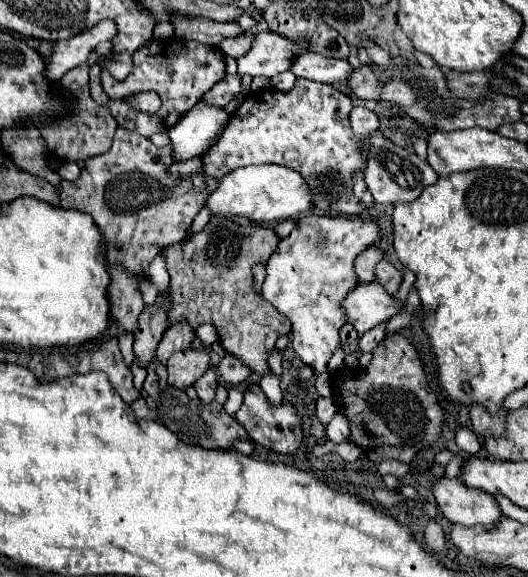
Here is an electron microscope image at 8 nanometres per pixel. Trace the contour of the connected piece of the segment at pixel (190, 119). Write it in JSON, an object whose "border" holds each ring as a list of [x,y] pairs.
{"border":[[[199,100],[189,112],[179,118],[179,124],[171,128],[169,138],[175,148],[175,160],[189,160],[193,156],[201,156],[215,144],[231,114],[221,108],[213,106],[205,100]]]}

